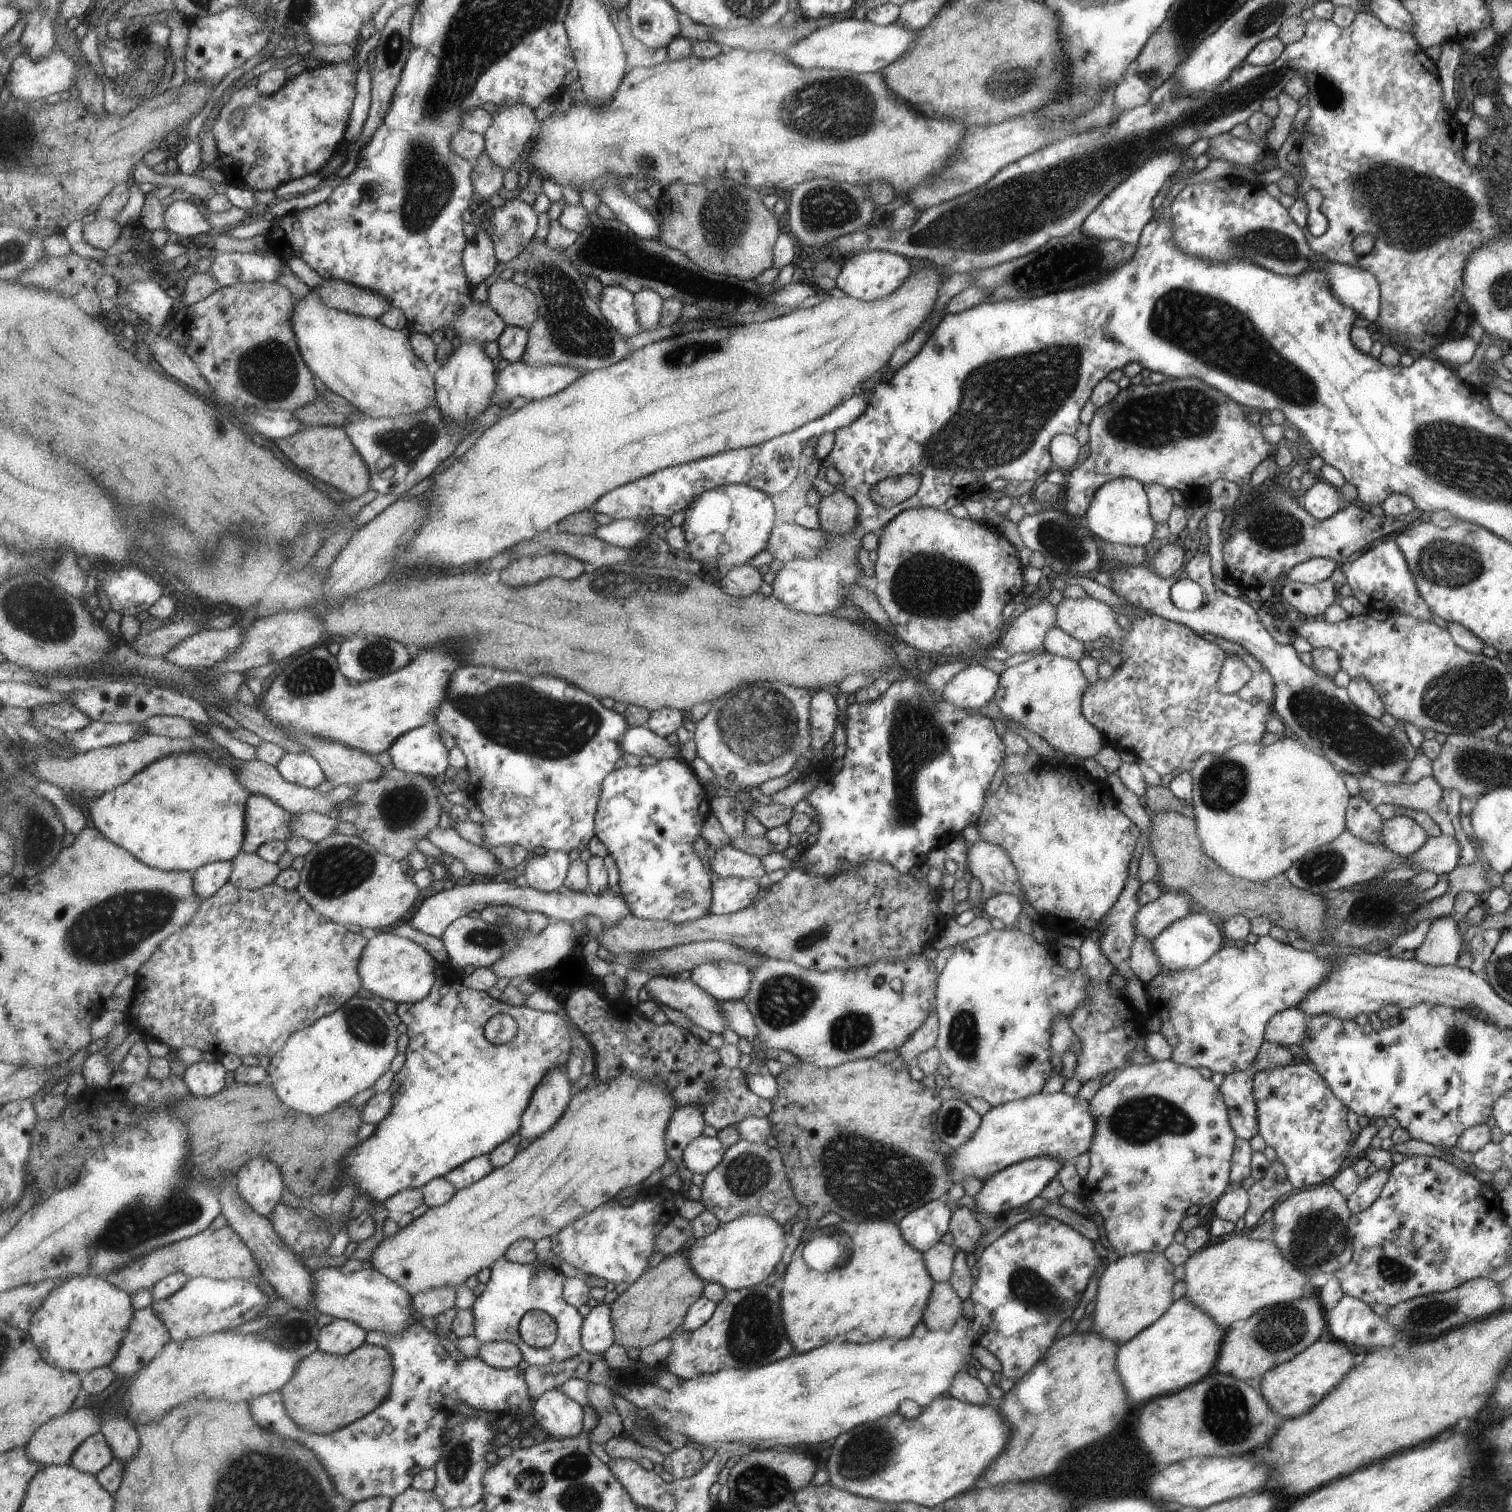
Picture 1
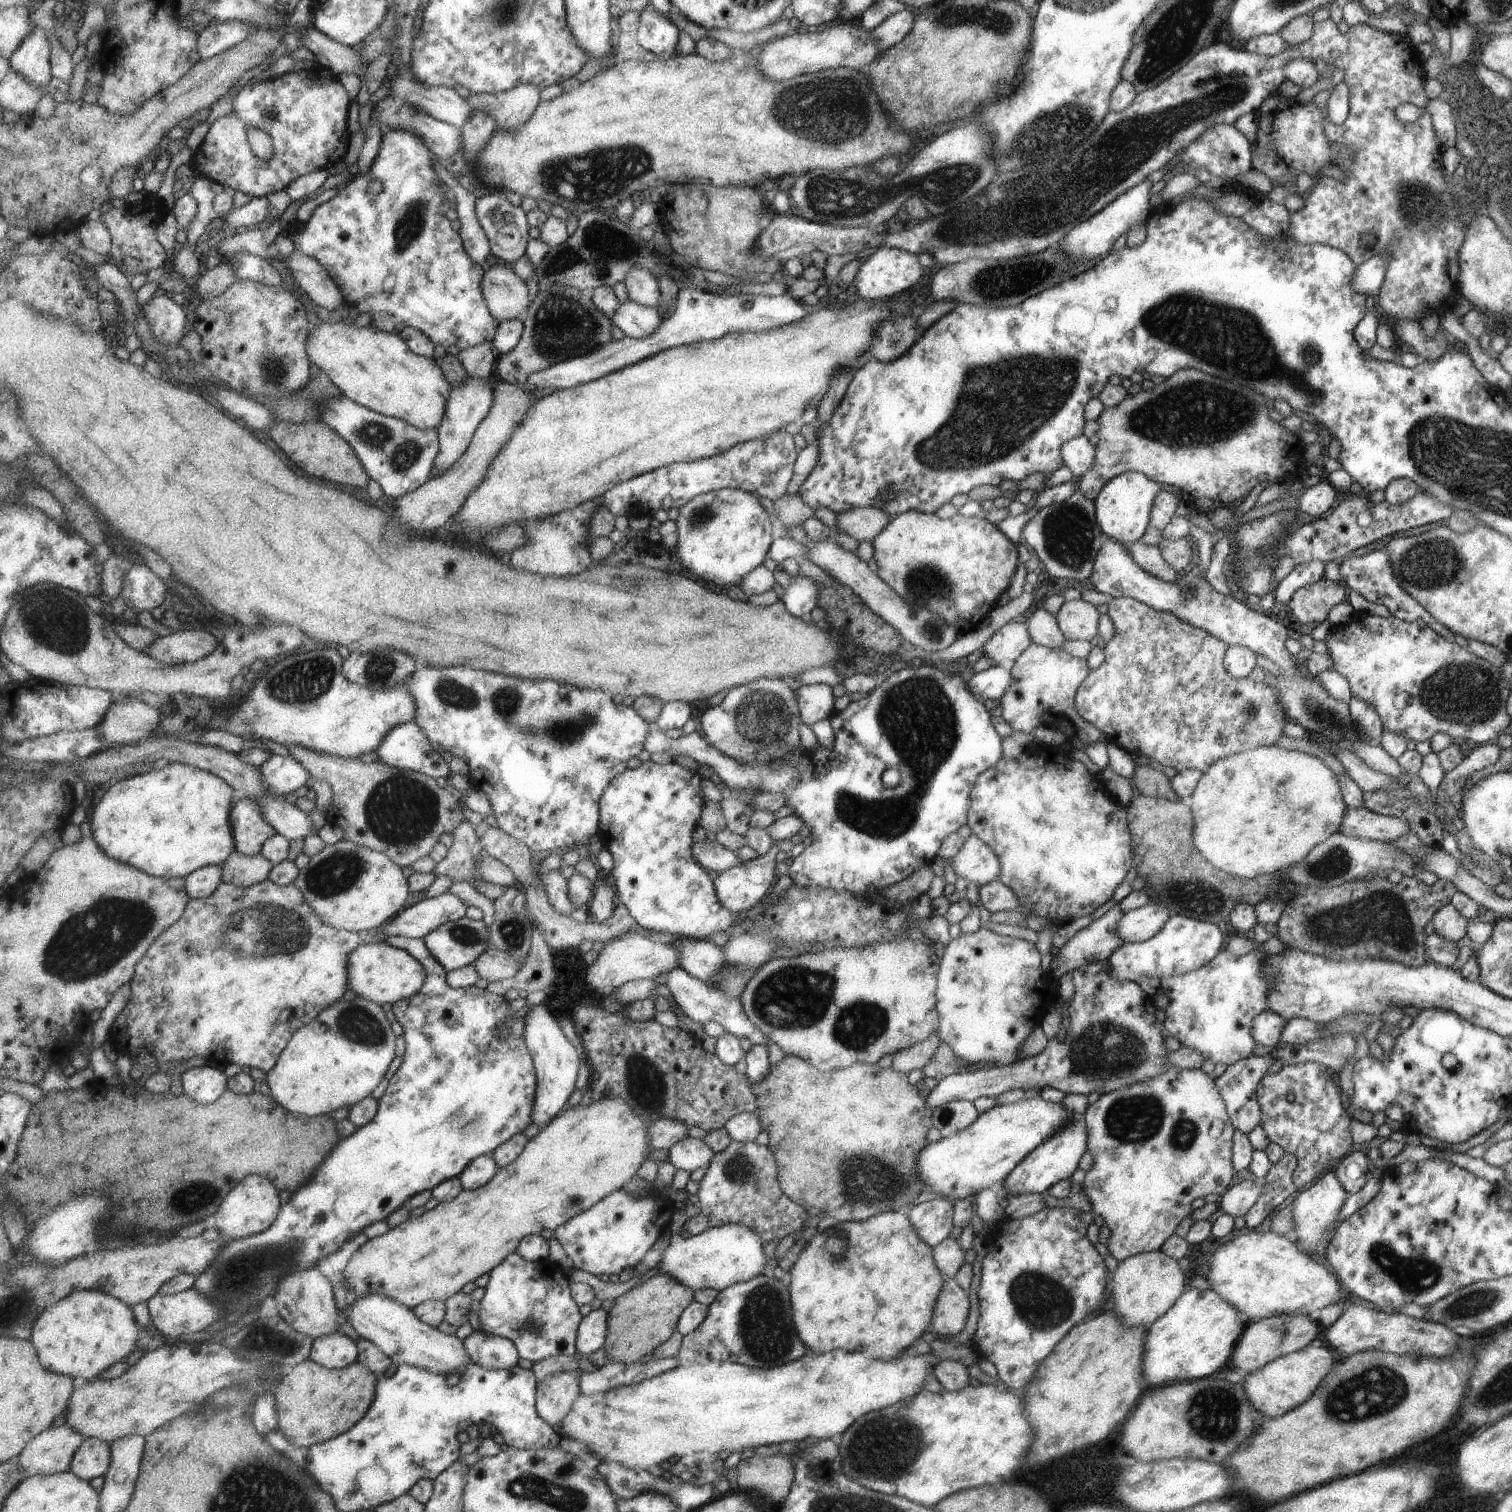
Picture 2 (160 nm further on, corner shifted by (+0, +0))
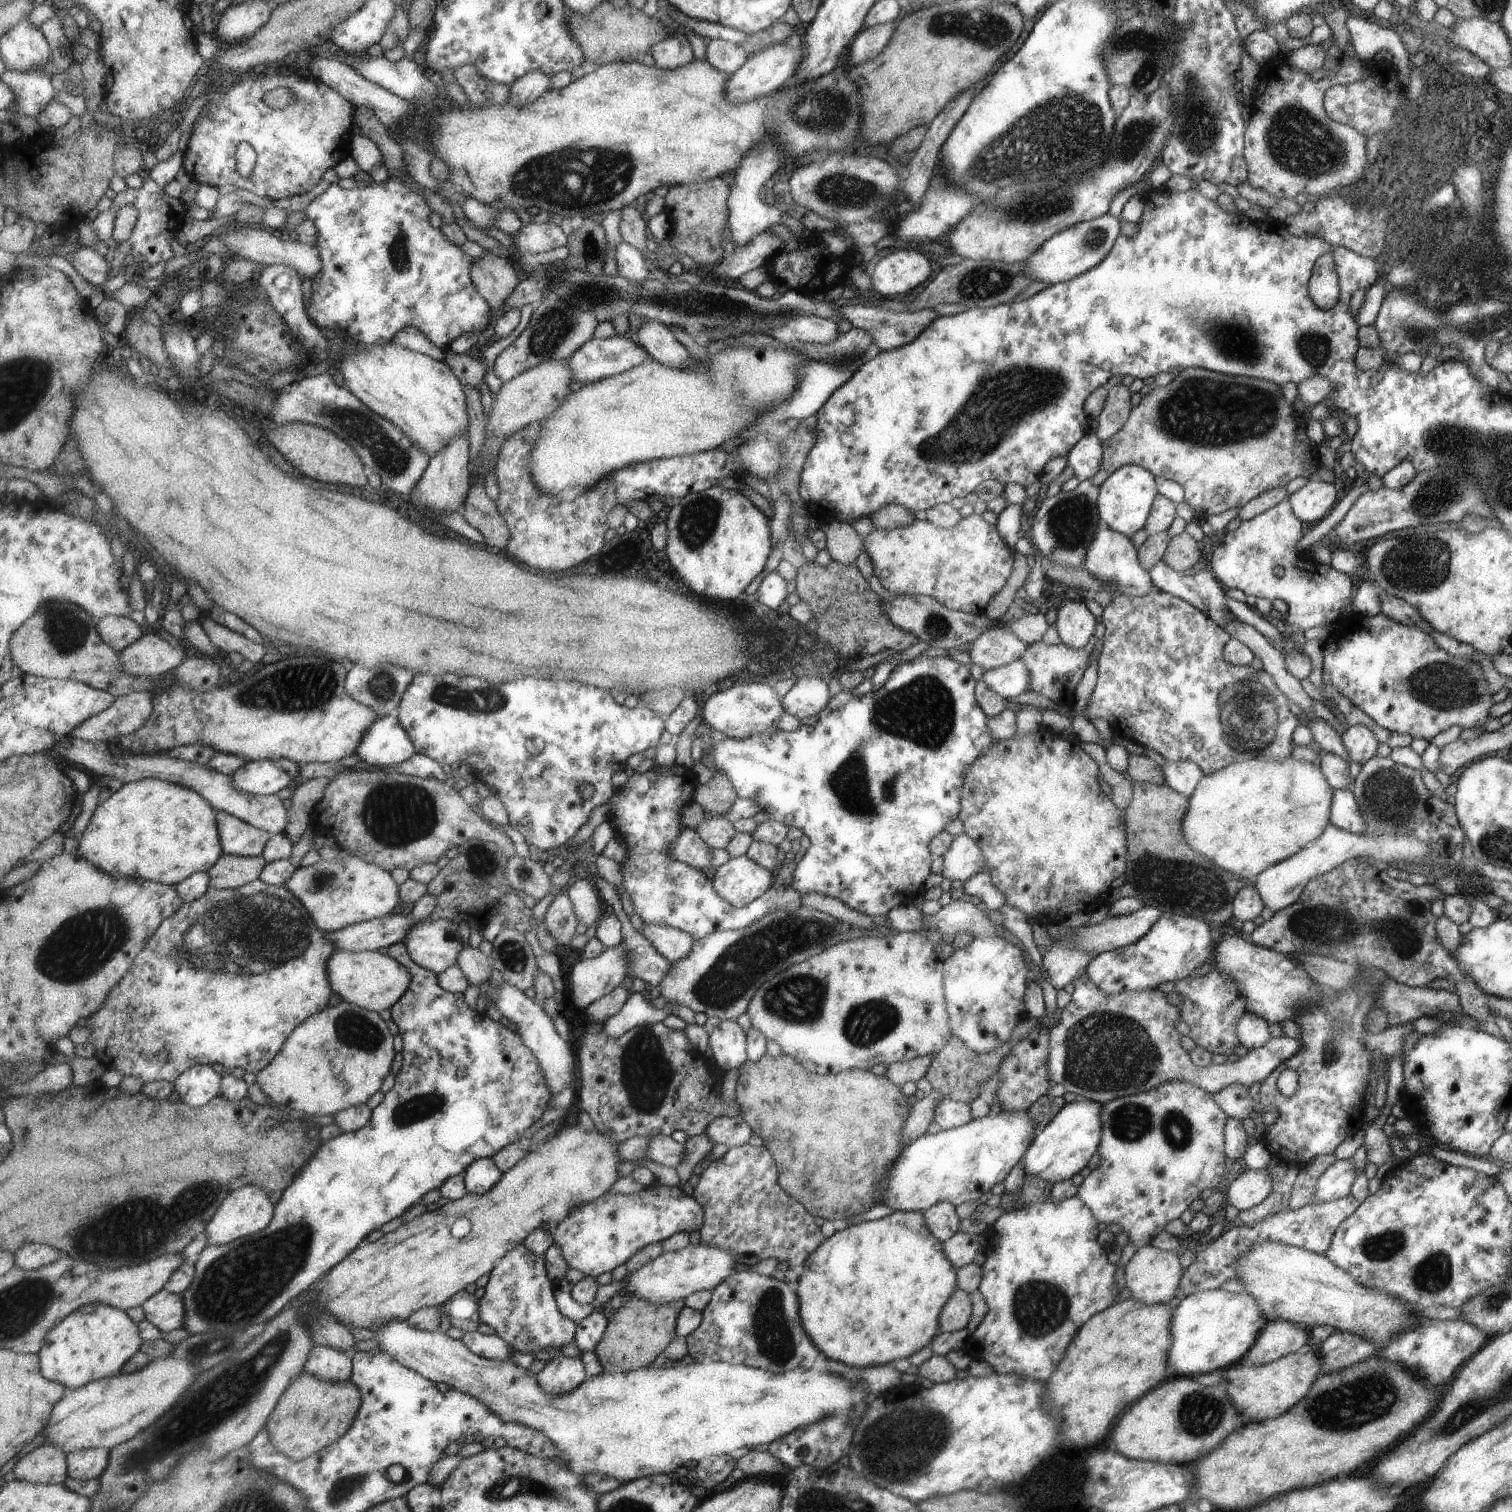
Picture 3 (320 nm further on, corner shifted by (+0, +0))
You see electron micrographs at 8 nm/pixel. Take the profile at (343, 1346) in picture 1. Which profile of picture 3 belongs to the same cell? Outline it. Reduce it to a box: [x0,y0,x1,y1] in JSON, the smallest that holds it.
[304,1345,354,1381]

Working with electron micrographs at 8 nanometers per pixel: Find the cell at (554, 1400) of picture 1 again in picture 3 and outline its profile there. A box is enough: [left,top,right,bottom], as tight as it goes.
[537,1352,587,1394]

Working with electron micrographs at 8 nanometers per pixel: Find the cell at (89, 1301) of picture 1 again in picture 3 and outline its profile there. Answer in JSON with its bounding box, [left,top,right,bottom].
[39,1303,143,1390]

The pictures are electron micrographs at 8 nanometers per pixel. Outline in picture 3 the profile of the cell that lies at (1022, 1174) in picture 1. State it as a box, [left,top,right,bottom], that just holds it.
[1022,1097,1102,1182]

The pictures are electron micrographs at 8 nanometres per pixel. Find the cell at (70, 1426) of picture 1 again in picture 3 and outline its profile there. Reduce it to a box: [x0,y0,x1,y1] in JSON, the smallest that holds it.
[12,1443,68,1485]

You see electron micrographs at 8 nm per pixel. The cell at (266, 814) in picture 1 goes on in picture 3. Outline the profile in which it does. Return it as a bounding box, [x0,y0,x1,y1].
[218,811,272,855]

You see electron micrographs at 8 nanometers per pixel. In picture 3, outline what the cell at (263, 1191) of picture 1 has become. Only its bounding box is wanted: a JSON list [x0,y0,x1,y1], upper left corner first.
[206,1185,276,1245]

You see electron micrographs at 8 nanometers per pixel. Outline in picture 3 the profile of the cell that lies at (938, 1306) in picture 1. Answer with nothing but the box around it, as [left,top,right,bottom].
[939,1288,971,1332]

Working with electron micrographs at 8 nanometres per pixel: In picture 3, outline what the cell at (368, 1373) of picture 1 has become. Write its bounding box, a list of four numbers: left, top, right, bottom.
[266,1371,362,1461]

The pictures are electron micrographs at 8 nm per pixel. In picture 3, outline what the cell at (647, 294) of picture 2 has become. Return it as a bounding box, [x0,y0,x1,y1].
[615,241,649,284]

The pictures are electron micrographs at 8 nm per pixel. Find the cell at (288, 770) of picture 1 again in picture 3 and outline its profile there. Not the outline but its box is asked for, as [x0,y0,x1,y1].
[231,759,293,795]

